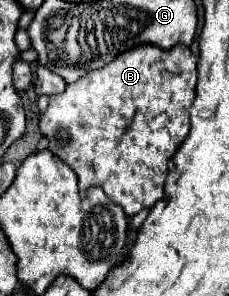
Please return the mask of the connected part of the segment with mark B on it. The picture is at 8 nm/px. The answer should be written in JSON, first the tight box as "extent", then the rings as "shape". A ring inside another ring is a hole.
{"extent":[40,45,198,217],"shape":[[[138,45],[118,55],[102,69],[90,71],[68,85],[62,95],[50,97],[50,105],[40,117],[40,131],[50,141],[48,151],[74,169],[82,197],[86,197],[90,187],[102,187],[106,197],[120,205],[128,217],[150,209],[164,195],[168,161],[190,133],[188,109],[196,95],[196,79],[198,55],[186,45],[176,45],[170,51],[162,51],[154,45]]]}

